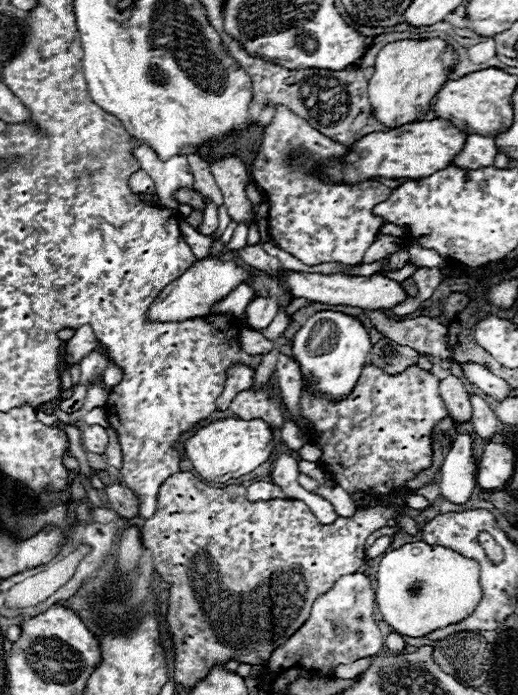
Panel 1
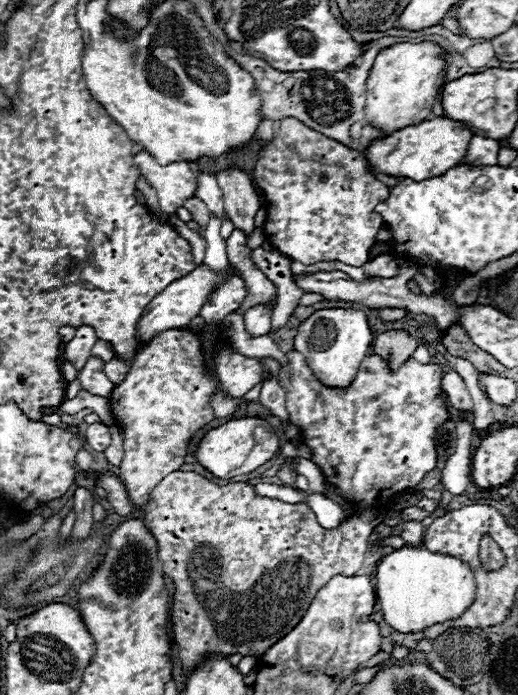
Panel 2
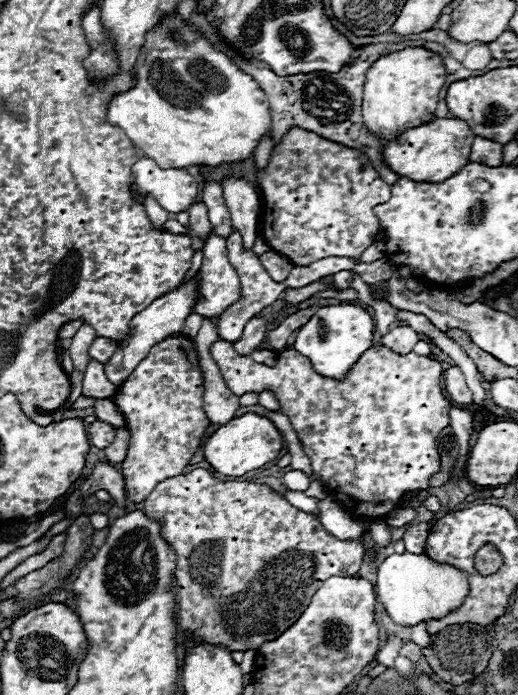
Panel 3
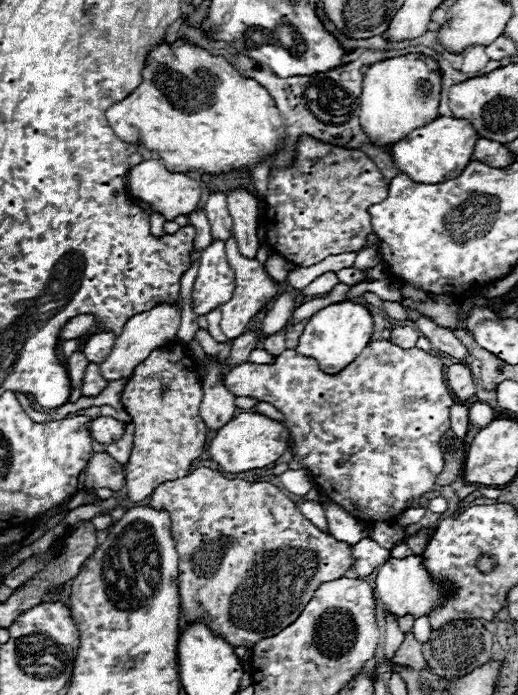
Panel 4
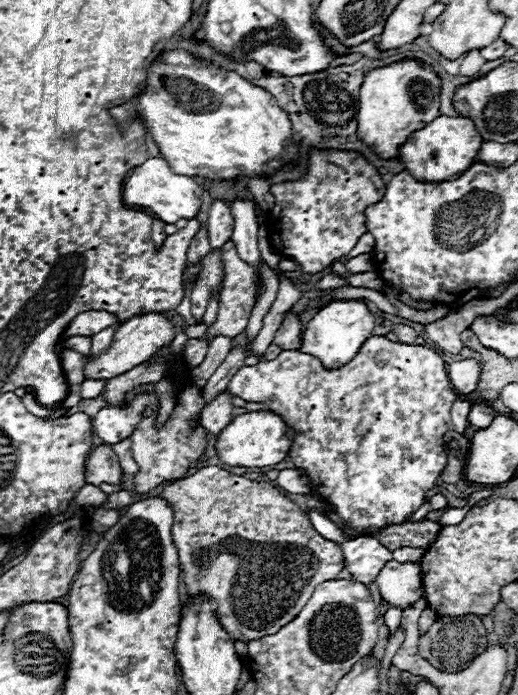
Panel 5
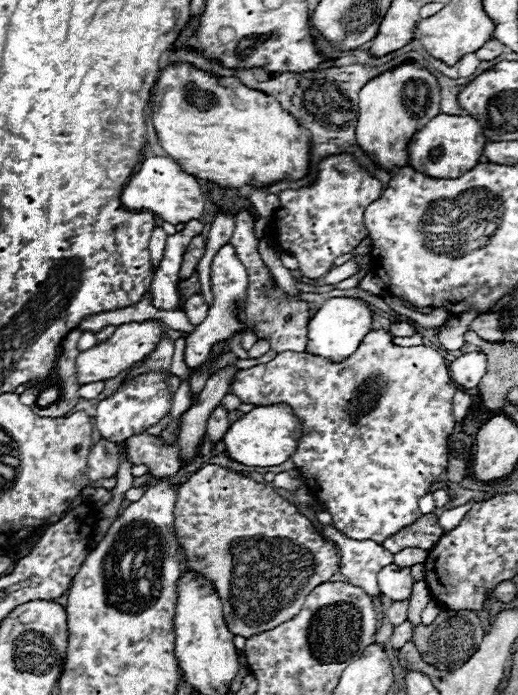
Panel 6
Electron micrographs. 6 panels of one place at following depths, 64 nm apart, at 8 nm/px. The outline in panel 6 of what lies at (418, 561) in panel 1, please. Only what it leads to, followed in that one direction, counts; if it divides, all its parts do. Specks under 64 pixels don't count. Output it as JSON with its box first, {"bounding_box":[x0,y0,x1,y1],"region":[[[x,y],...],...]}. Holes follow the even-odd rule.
{"bounding_box":[378,564,414,602],"region":[[[388,564],[378,572],[378,588],[382,596],[390,598],[392,602],[400,602],[410,598],[414,580],[410,576],[410,568],[400,568],[396,564]]]}

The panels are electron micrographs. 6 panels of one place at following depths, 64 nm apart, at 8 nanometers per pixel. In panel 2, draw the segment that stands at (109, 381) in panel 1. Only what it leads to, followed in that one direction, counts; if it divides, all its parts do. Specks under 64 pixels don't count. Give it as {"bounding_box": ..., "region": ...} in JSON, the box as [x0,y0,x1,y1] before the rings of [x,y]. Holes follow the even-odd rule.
{"bounding_box":[104,358,128,384],"region":[[[112,358],[104,366],[104,374],[106,374],[106,378],[110,378],[110,382],[120,384],[126,378],[126,374],[128,374],[128,364],[122,362],[122,360],[118,360],[118,358]]]}

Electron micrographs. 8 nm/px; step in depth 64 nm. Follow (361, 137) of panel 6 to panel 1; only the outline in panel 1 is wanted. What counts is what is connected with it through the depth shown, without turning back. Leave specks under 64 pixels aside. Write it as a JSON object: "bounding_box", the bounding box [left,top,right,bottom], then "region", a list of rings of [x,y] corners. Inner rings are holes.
{"bounding_box":[368,38,456,128],"region":[[[406,38],[400,42],[386,44],[376,58],[374,74],[368,82],[368,98],[374,116],[386,128],[398,128],[416,120],[424,120],[434,96],[440,92],[442,84],[448,80],[448,74],[456,64],[456,50],[442,38]]]}

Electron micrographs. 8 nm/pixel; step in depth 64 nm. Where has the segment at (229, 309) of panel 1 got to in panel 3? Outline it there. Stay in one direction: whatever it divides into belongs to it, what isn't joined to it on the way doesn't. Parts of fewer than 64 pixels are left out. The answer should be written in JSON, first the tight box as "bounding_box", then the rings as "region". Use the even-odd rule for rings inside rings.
{"bounding_box":[194,232,240,318],"region":[[[210,232],[204,244],[200,300],[194,308],[204,318],[218,318],[228,306],[240,300],[240,278],[226,256],[226,240]]]}

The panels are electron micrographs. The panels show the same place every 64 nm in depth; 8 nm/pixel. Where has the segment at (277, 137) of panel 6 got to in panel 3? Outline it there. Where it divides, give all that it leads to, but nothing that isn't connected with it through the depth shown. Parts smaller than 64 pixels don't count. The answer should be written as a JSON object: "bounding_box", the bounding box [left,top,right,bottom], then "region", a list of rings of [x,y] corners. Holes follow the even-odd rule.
{"bounding_box":[108,12,270,168],"region":[[[178,12],[164,16],[162,22],[146,32],[144,46],[134,64],[136,86],[128,92],[114,94],[108,102],[108,122],[122,128],[124,134],[148,158],[154,158],[162,168],[184,168],[190,164],[220,166],[224,162],[238,162],[248,158],[260,136],[270,132],[268,98],[252,76],[242,72],[234,60],[202,38],[202,34],[188,24]]]}

